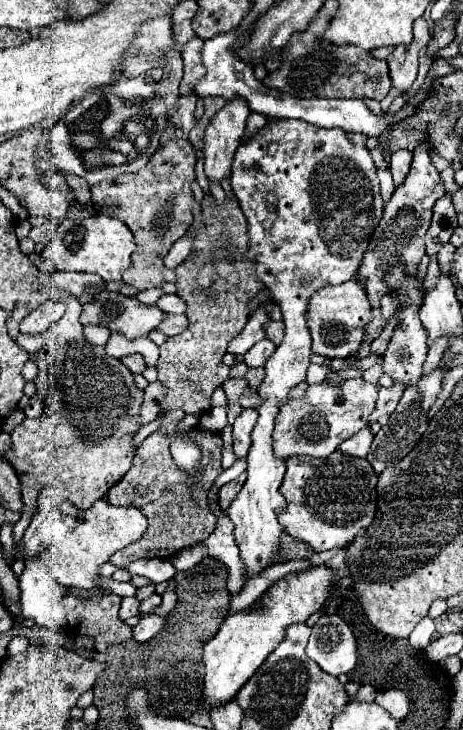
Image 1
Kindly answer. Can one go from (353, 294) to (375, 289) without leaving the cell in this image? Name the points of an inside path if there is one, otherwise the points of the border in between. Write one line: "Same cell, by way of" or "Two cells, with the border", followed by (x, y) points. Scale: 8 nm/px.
Two cells, with the border (350, 359), (350, 356), (355, 356), (356, 352), (359, 352), (360, 348), (363, 347), (364, 328), (367, 327), (371, 320), (372, 307), (364, 287)

